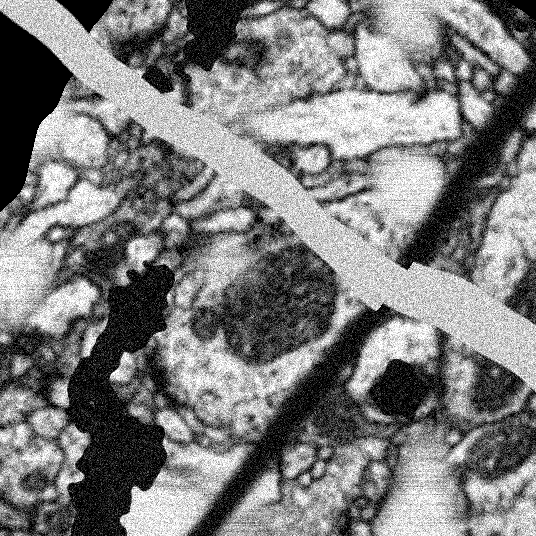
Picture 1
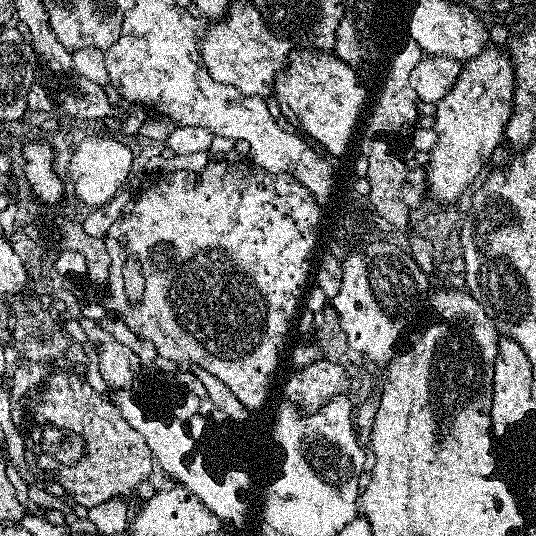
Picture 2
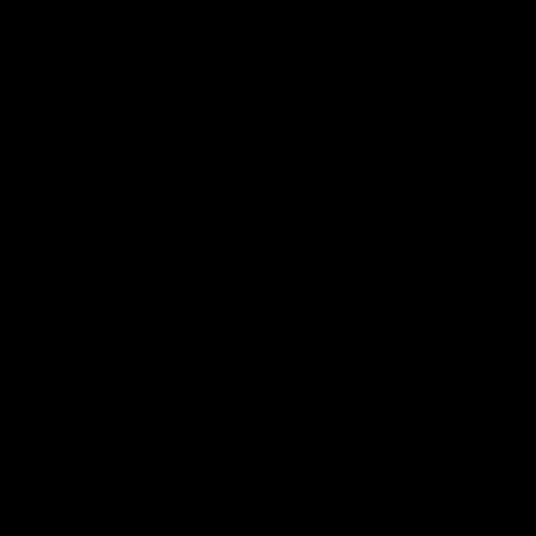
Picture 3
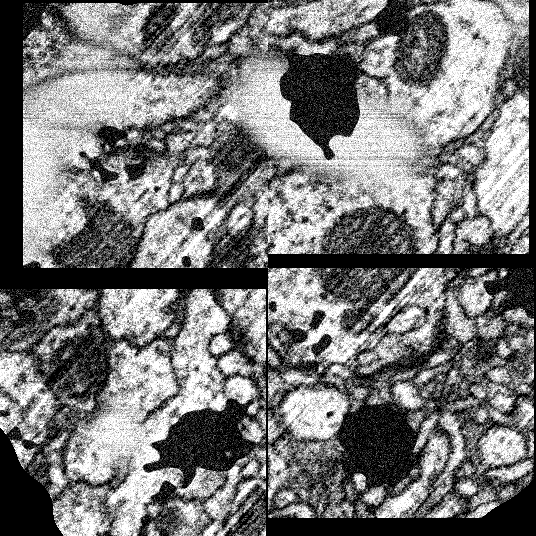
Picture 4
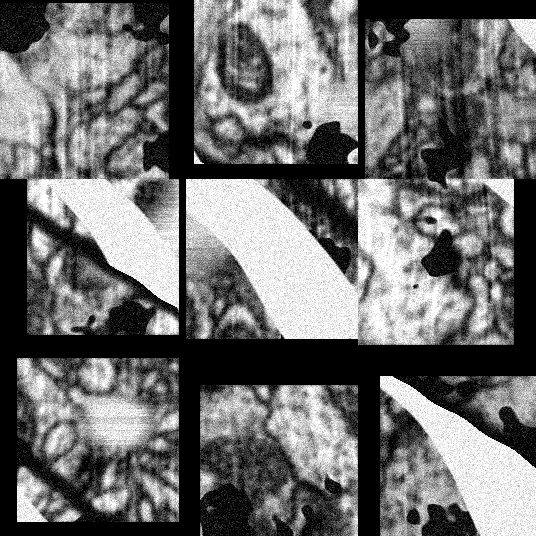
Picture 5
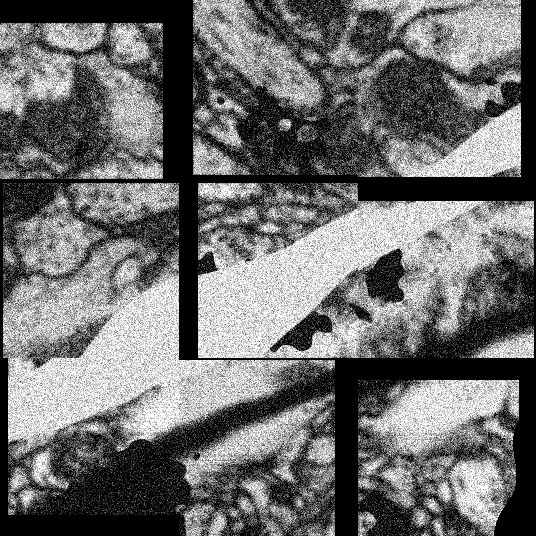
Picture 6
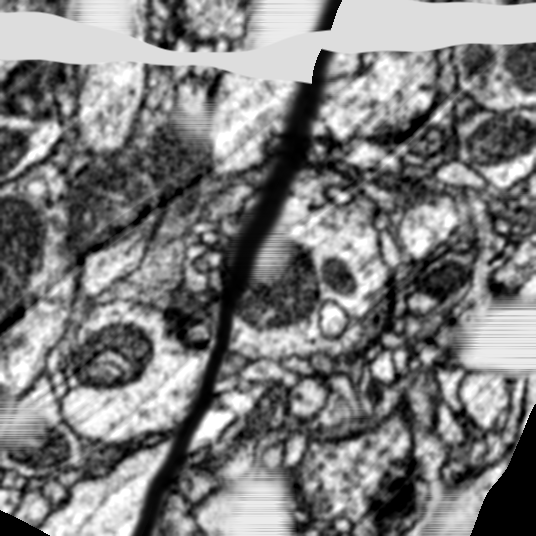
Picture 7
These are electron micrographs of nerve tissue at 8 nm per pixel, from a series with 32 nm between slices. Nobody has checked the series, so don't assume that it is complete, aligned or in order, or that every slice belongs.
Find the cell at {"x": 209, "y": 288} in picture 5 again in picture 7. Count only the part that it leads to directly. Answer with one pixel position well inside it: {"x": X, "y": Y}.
{"x": 502, "y": 150}

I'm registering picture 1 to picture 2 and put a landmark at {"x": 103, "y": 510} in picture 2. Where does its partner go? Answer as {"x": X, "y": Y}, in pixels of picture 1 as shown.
{"x": 319, "y": 16}

